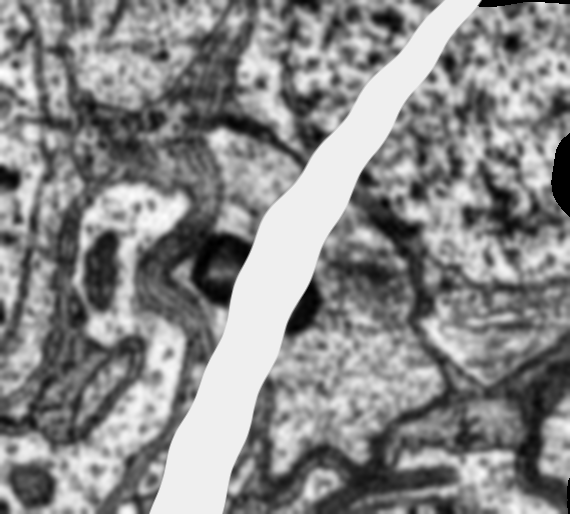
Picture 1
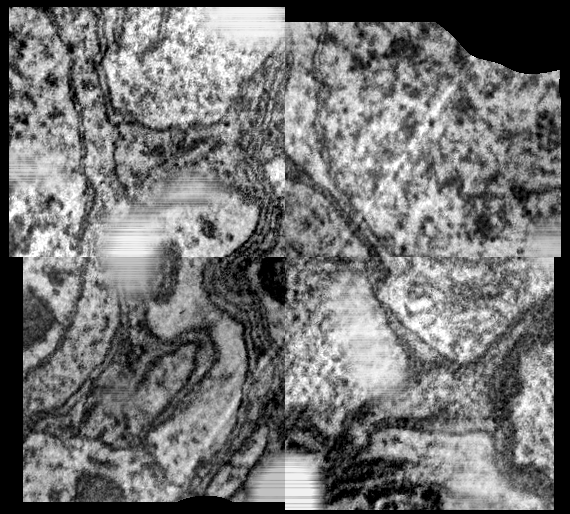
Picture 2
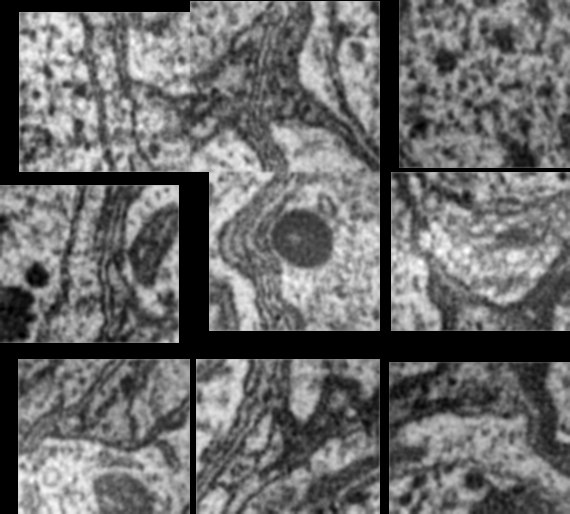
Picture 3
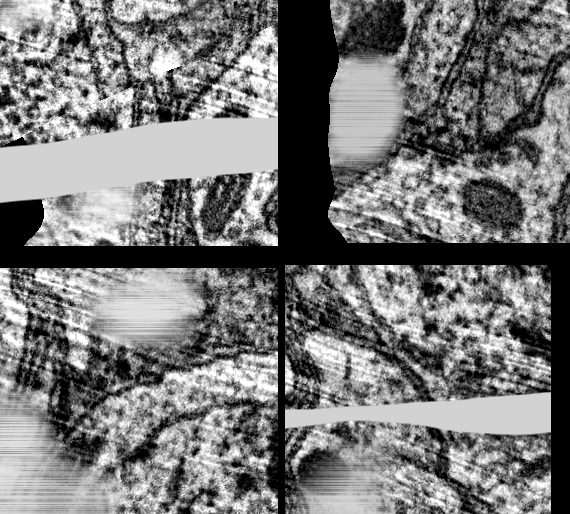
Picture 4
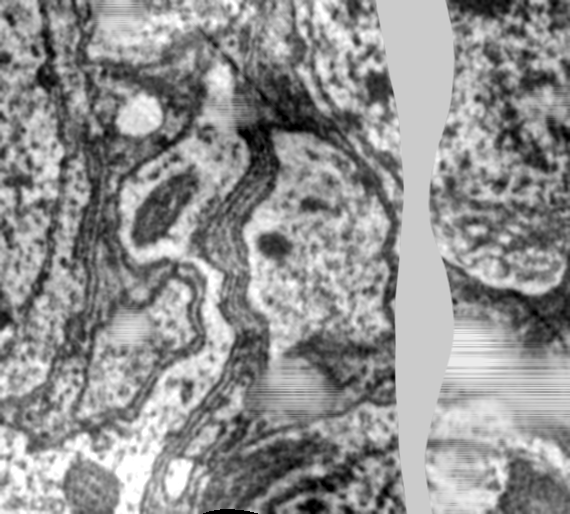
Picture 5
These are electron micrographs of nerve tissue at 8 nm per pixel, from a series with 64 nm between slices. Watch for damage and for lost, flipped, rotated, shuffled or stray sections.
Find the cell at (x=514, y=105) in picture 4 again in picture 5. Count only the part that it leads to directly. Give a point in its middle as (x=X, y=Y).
(x=124, y=356)

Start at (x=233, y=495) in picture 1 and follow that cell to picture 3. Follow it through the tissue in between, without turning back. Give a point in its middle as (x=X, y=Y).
(x=255, y=443)

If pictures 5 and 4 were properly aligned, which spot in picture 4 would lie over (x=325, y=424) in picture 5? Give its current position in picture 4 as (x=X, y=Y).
(x=127, y=396)

